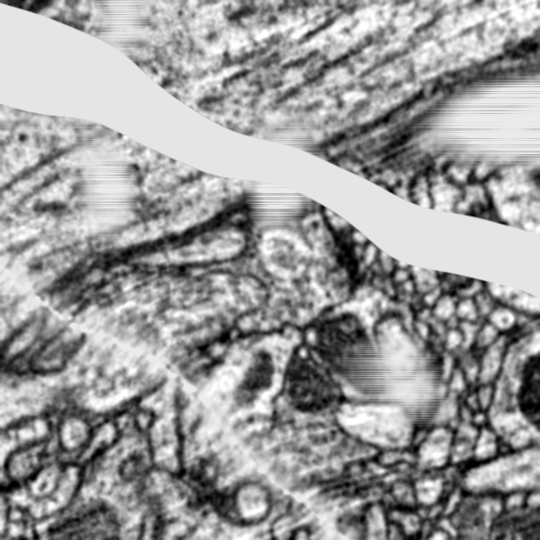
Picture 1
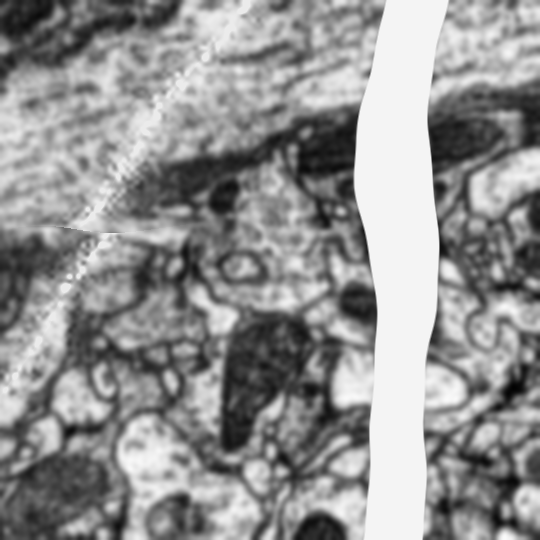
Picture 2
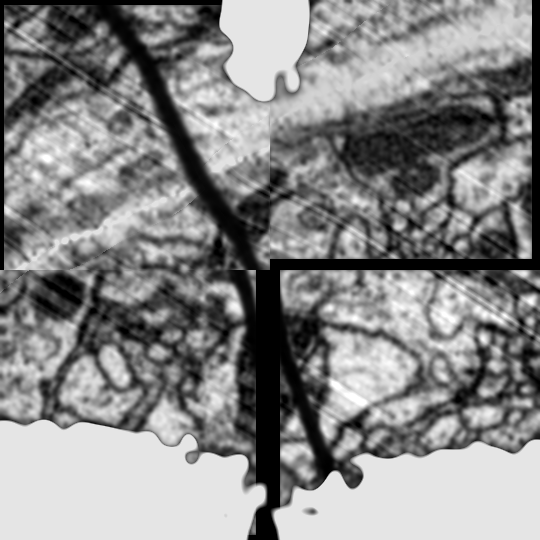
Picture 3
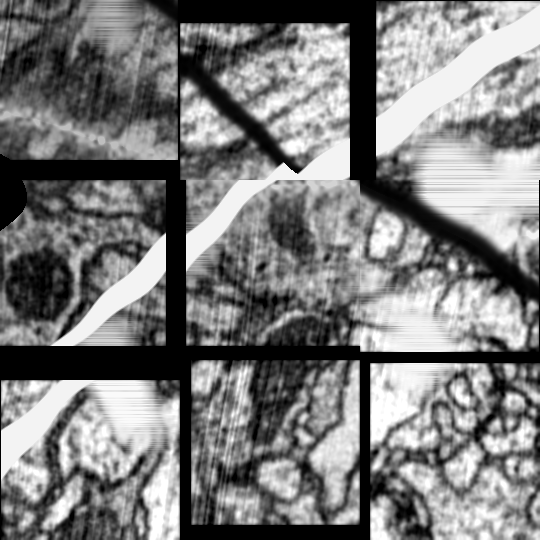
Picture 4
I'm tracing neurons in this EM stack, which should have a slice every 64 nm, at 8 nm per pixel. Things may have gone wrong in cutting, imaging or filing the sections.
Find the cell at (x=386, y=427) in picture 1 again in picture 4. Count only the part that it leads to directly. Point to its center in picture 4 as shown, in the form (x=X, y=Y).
(x=388, y=382)

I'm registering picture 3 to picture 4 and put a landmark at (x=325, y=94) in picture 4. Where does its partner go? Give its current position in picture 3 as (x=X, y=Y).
(x=349, y=57)

